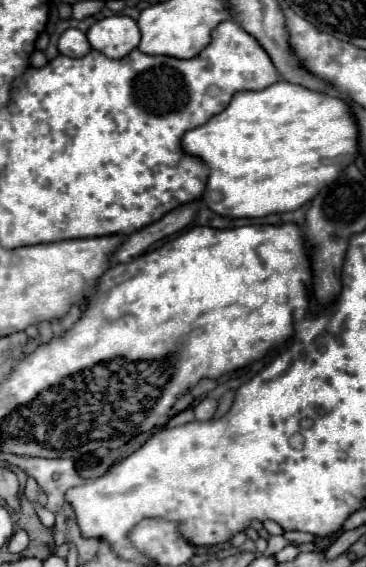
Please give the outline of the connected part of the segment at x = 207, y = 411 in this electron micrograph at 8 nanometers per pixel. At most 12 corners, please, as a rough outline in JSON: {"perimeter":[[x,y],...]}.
{"perimeter":[[212,397],[202,399],[196,407],[198,421],[210,421],[218,407]]}

